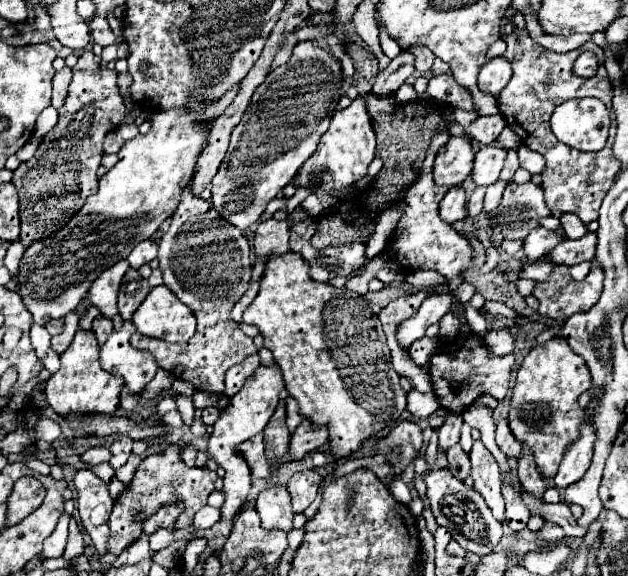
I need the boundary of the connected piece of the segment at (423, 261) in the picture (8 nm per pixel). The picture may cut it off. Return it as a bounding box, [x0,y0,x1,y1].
[388,174,474,290]

